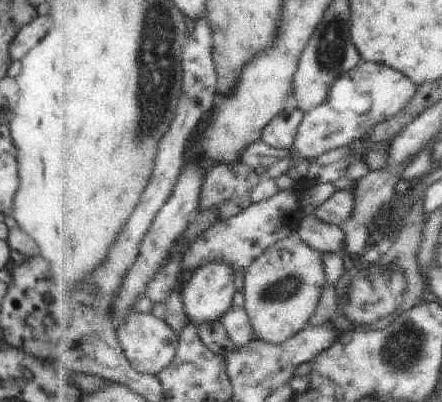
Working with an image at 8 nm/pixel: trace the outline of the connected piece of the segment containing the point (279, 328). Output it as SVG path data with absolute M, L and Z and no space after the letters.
M294 235L278 242L244 270L245 309L249 311L257 339L285 344L309 326L317 312L329 273L325 253Z

